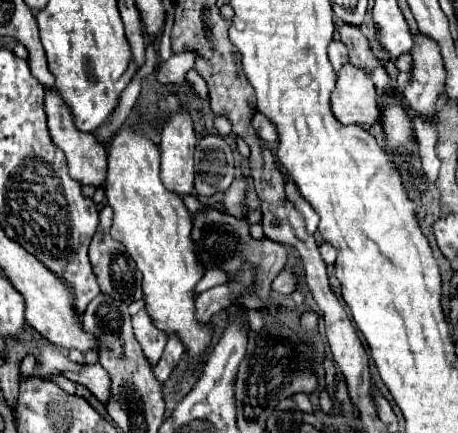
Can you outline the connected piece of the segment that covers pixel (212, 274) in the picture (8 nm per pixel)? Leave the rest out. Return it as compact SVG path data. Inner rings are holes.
M209 269L207 273L205 273L205 277L201 279L201 283L197 285L197 293L201 293L201 291L205 291L205 289L209 289L209 287L213 287L213 285L219 285L219 283L227 283L229 279L225 279L225 271L223 269Z

